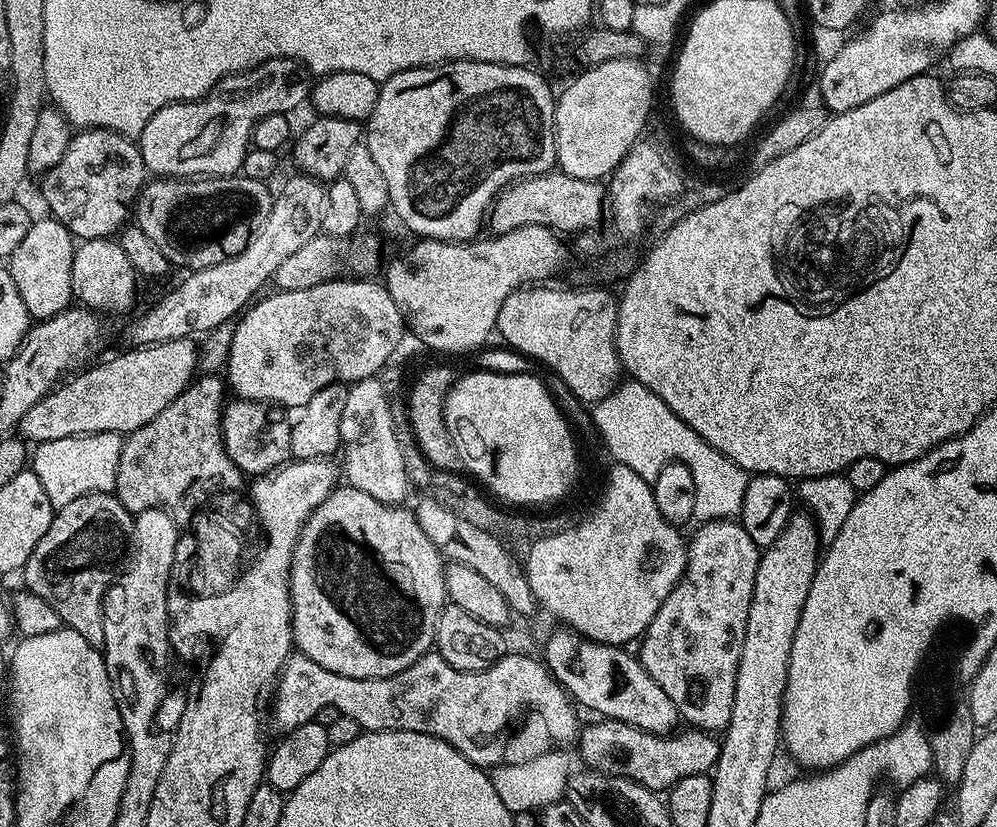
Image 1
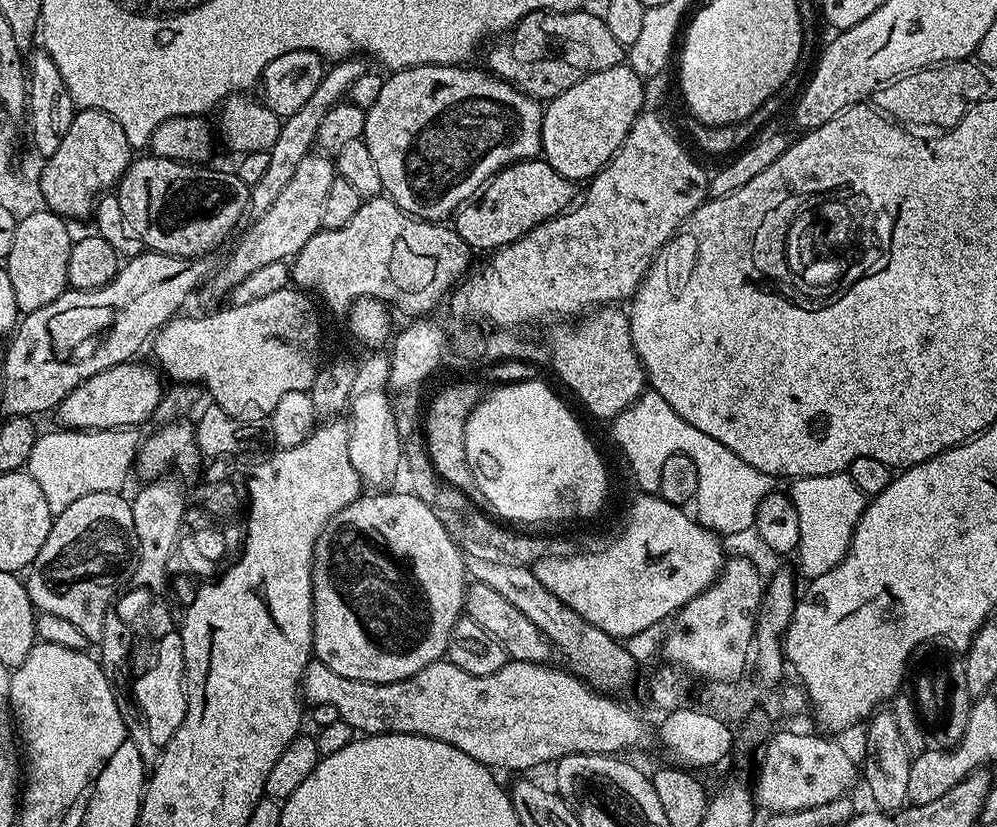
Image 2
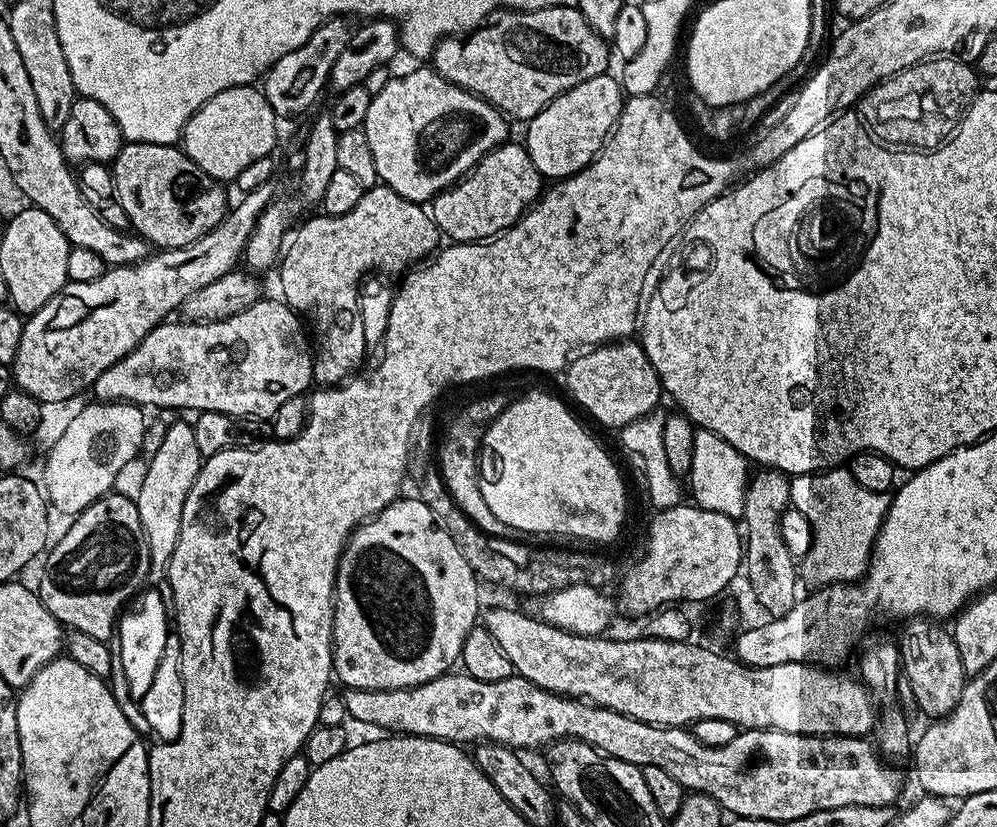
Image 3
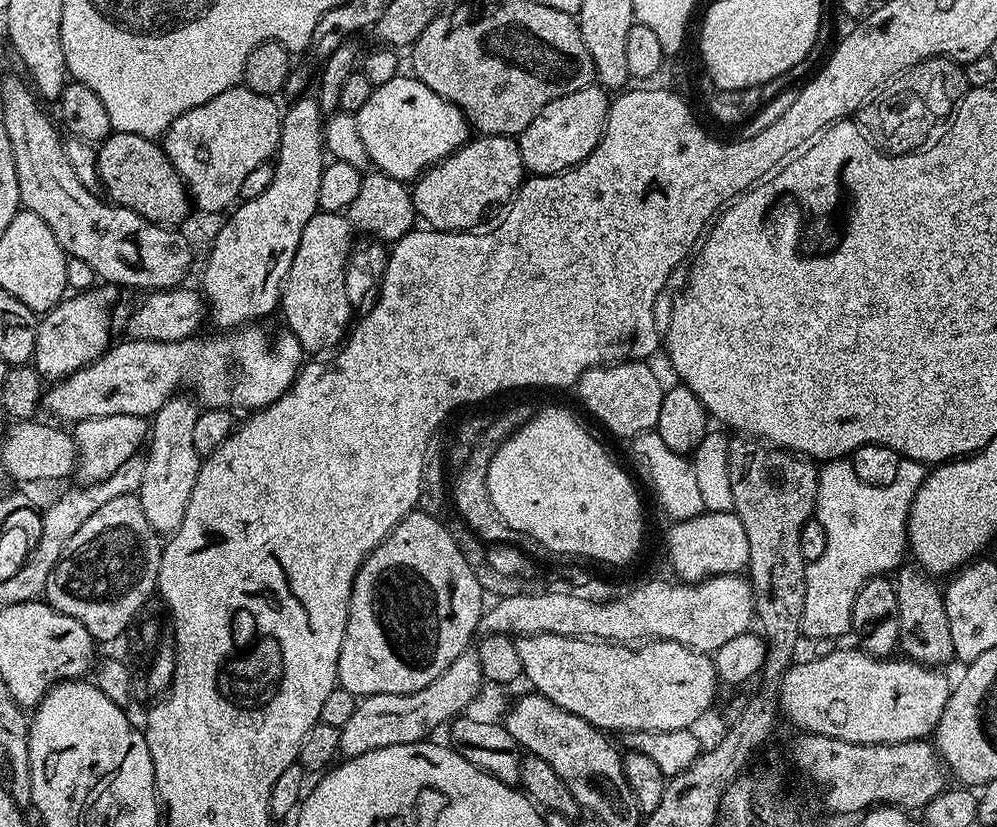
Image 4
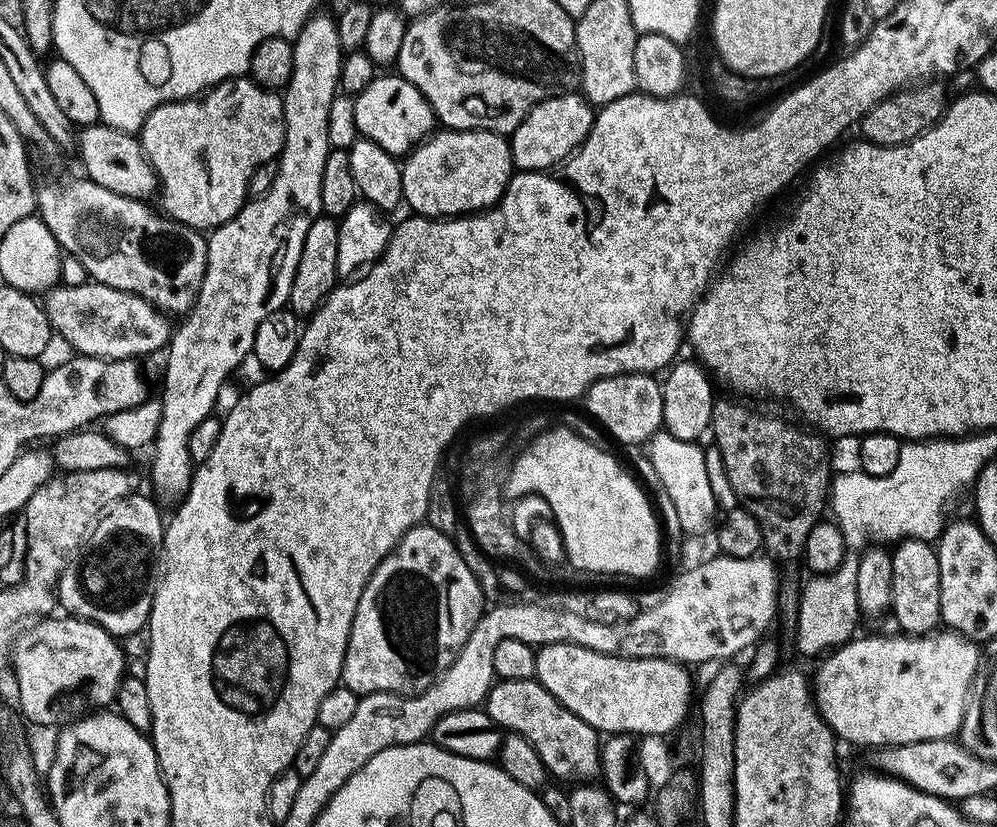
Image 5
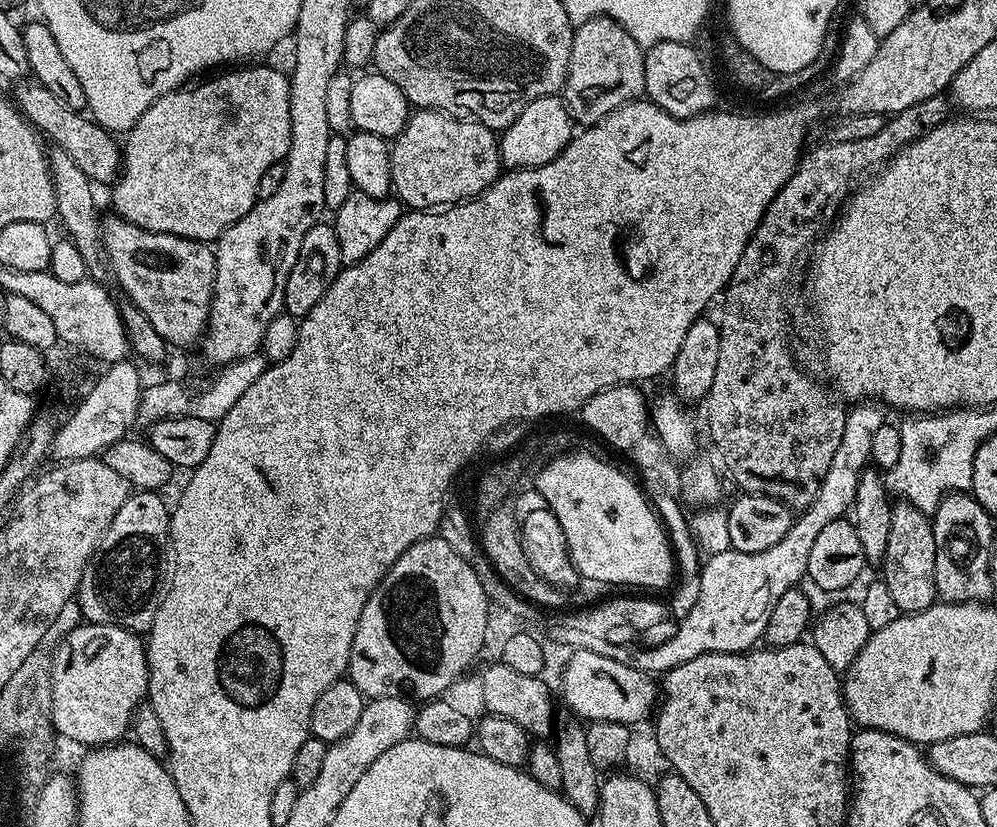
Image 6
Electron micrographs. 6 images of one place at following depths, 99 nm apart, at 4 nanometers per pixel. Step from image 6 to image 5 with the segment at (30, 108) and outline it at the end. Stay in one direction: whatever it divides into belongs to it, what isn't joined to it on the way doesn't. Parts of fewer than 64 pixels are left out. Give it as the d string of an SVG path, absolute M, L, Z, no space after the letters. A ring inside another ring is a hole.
M97 122L83 125L78 132L78 153L84 163L83 175L98 186L106 186L114 194L147 201L154 192L154 173L144 157L139 139L131 132L123 132L110 125Z

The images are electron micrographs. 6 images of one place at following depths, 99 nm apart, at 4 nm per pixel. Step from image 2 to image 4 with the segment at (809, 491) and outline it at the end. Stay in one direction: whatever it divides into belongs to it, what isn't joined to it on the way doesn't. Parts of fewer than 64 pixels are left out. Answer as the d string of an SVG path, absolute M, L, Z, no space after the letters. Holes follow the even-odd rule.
M851 459L829 460L819 465L814 518L826 530L826 551L822 558L807 561L804 570L806 606L802 606L801 637L832 640L852 632L852 611L858 590L870 578L901 567L900 559L906 556L908 548L908 511L925 475L925 465L901 459L898 478L890 486L866 486L854 474Z

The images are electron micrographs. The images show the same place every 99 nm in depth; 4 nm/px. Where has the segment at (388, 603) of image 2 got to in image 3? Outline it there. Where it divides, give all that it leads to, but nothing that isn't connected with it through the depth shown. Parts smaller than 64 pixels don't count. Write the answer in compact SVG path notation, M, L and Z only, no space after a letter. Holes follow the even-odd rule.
M418 498L404 499L396 499L392 504L385 506L378 515L358 525L345 542L336 567L336 595L332 598L332 670L335 679L341 680L345 689L361 688L389 692L399 688L413 688L445 675L451 669L448 667L459 661L462 642L466 642L466 634L470 634L470 630L477 627L478 617L482 612L479 588L481 585L478 583L477 576L472 573L466 558L462 558L458 546L454 546L450 534L446 534L446 530L442 530L442 526L434 522L434 514L430 514L430 506L426 506Z

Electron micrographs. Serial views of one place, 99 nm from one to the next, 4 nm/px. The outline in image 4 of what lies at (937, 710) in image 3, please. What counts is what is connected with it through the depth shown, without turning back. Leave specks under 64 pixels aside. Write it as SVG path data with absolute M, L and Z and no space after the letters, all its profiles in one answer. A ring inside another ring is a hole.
M901 567L894 576L900 627L898 648L907 659L927 662L932 666L944 666L940 664L951 661L954 657L954 642L950 638L950 622L946 618L944 593L941 585L936 585L939 583L923 568L911 567Z

